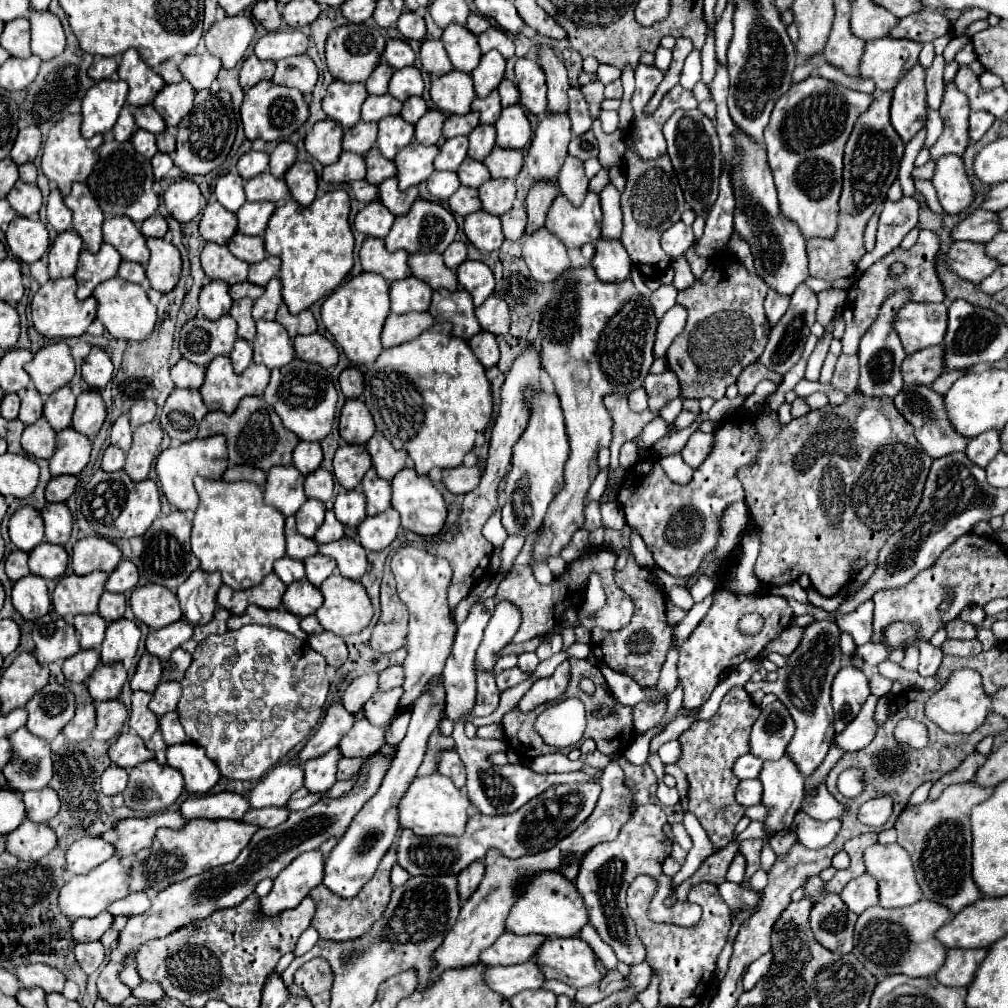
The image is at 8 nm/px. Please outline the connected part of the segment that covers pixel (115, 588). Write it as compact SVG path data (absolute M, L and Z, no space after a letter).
M123 559L115 567L115 571L109 575L109 579L105 583L105 589L111 591L111 593L129 593L137 585L137 579L139 579L137 565L133 561Z

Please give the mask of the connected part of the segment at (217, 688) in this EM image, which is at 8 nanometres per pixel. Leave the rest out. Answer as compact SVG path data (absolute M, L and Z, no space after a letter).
M253 623L223 635L209 635L197 645L193 663L181 679L183 695L177 713L187 739L205 747L207 757L215 761L223 777L241 781L261 779L267 769L301 743L319 723L329 693L329 681L325 677L327 663L323 655L307 645L299 647L297 643L299 641L293 635L277 627Z

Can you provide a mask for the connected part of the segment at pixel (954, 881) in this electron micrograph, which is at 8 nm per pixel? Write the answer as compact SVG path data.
M975 783L951 785L947 787L939 799L925 801L915 807L907 807L897 823L897 843L909 851L917 883L921 885L923 897L945 905L951 913L959 913L963 907L981 899L981 891L971 883L971 825L969 815L971 809L989 799L993 793L991 789L977 787Z

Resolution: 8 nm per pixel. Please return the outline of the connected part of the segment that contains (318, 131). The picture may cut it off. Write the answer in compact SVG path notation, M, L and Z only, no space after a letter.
M323 119L317 121L313 129L307 133L305 149L319 163L331 165L343 153L341 141L343 141L343 127L339 127L339 123L335 123L333 119Z

